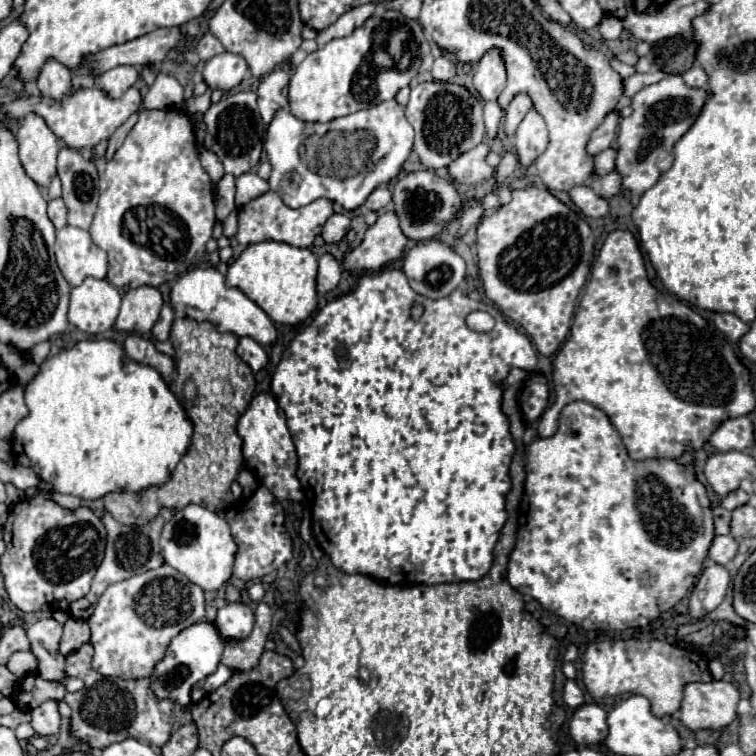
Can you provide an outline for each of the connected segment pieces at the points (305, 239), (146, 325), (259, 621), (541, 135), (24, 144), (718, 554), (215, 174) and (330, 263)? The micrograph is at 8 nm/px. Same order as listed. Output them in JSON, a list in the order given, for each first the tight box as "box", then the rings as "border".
[{"box":[237,192,333,248],"border":[[[265,192],[263,196],[257,196],[255,200],[247,202],[243,208],[239,208],[239,232],[237,232],[237,242],[239,244],[255,244],[255,242],[265,242],[265,240],[275,240],[275,242],[285,242],[289,246],[299,246],[299,248],[309,248],[315,240],[315,236],[321,234],[323,224],[327,218],[333,214],[333,204],[325,198],[319,198],[303,208],[287,208],[275,192]]]},{"box":[115,286,163,334],"border":[[[141,286],[123,296],[115,328],[125,334],[149,334],[159,318],[163,298],[157,288]]]},{"box":[221,604,271,672],"border":[[[259,604],[255,610],[255,628],[247,640],[227,642],[221,662],[235,672],[249,672],[259,664],[261,654],[265,652],[265,642],[271,632],[271,608]]]},{"box":[515,108,547,174],"border":[[[531,108],[515,134],[515,148],[517,160],[521,164],[521,172],[525,174],[527,168],[545,152],[547,148],[547,126],[543,118]]]},{"box":[17,112,59,186],"border":[[[29,112],[17,130],[19,142],[19,158],[29,178],[33,178],[39,186],[49,186],[51,178],[57,174],[57,152],[59,138],[51,132],[45,120]]]},{"box":[709,536,737,564],"border":[[[715,536],[709,548],[709,560],[715,564],[727,564],[737,554],[737,542],[733,536]]]},{"box":[201,150,225,182],"border":[[[207,150],[201,152],[201,166],[203,166],[203,170],[209,174],[209,178],[213,182],[219,182],[223,178],[223,174],[225,174],[221,160],[213,152],[207,152]]]},{"box":[317,254,341,294],"border":[[[325,254],[319,258],[319,274],[317,274],[317,292],[327,294],[337,288],[341,280],[341,264],[331,256]]]}]

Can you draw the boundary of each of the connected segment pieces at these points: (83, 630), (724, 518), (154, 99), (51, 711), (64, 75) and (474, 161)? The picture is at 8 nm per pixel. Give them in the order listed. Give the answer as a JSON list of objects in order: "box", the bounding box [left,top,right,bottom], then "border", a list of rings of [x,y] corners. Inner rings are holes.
[{"box":[59,618,91,656],"border":[[[69,618],[65,622],[65,632],[63,632],[63,638],[61,638],[61,644],[59,644],[59,652],[63,656],[69,656],[71,652],[75,652],[83,644],[87,644],[89,638],[91,638],[91,630],[89,630],[87,622]]]},{"box":[713,506,731,534],"border":[[[717,506],[713,508],[713,524],[717,534],[729,534],[729,522],[731,522],[731,512]]]},{"box":[143,74,183,110],"border":[[[161,74],[143,98],[145,110],[179,110],[183,106],[183,86],[173,78]]]},{"box":[31,700,61,736],"border":[[[47,700],[39,708],[31,710],[31,726],[39,736],[51,736],[59,732],[61,714],[59,714],[59,700]]]},{"box":[37,58,71,100],"border":[[[49,58],[43,64],[43,68],[39,70],[37,86],[39,86],[43,96],[59,100],[59,96],[67,96],[69,94],[69,88],[71,88],[71,70],[67,66],[63,66],[61,62]]]},{"box":[447,142,495,184],"border":[[[483,142],[477,148],[461,154],[457,160],[453,160],[447,168],[451,180],[457,184],[479,184],[479,182],[491,178],[495,170],[491,166],[487,166],[487,162],[485,162],[485,156],[489,150],[491,150],[489,144]]]}]

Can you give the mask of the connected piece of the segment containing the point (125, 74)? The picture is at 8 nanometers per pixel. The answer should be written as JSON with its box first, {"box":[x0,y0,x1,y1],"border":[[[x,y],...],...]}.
{"box":[97,66,139,98],"border":[[[117,66],[107,70],[99,80],[97,86],[103,88],[111,98],[119,98],[125,90],[129,90],[139,78],[139,72],[133,66]]]}

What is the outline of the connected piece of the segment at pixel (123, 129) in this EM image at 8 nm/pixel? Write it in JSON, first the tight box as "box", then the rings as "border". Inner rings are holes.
{"box":[107,112,139,156],"border":[[[135,112],[123,126],[119,126],[117,130],[115,130],[115,134],[111,136],[111,140],[109,140],[109,148],[107,148],[107,156],[111,156],[113,152],[115,152],[115,148],[119,148],[119,144],[125,140],[125,136],[127,136],[127,132],[133,128],[133,124],[137,122],[137,118],[139,118],[139,112]]]}

